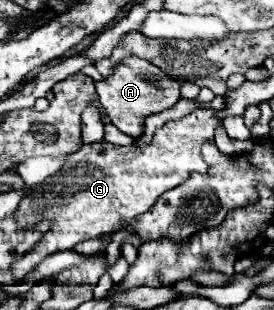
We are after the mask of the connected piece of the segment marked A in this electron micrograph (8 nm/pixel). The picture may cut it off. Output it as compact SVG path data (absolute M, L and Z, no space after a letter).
M127 56L125 60L121 60L115 66L113 74L103 78L101 82L95 82L95 88L99 94L99 102L105 108L111 124L115 124L121 132L135 138L141 136L141 126L147 116L161 112L165 108L171 108L181 98L179 96L181 84L175 78L167 76L151 62L137 56Z

